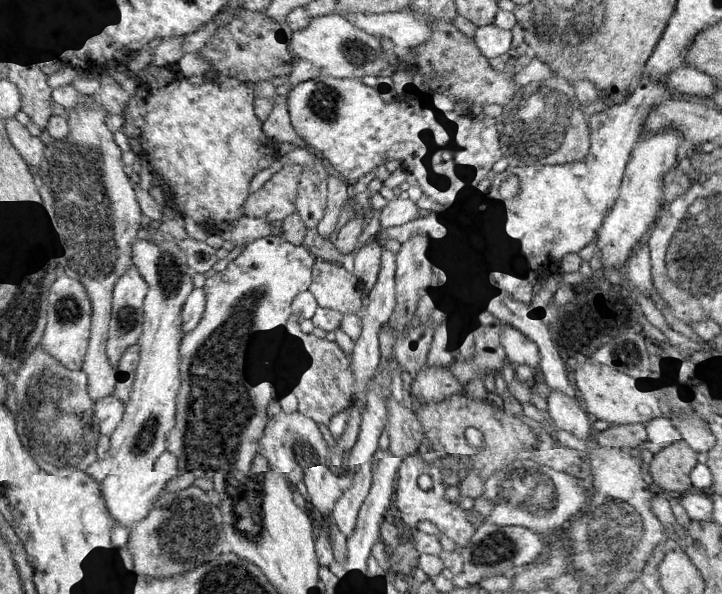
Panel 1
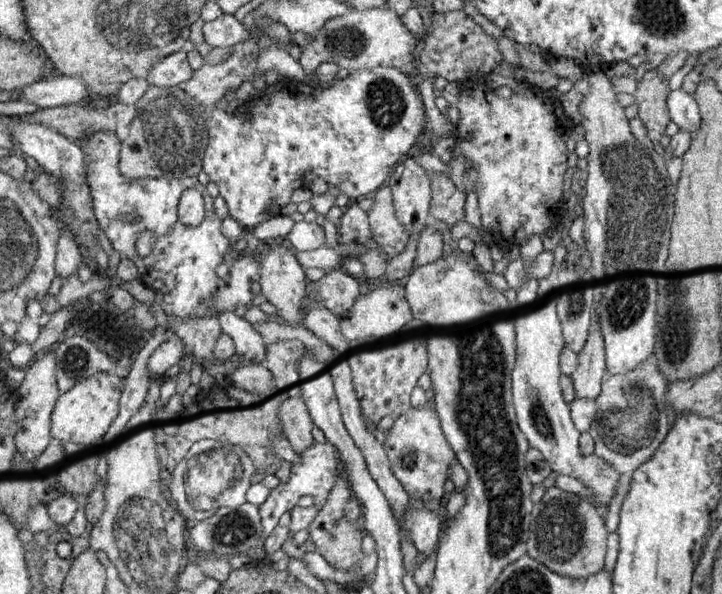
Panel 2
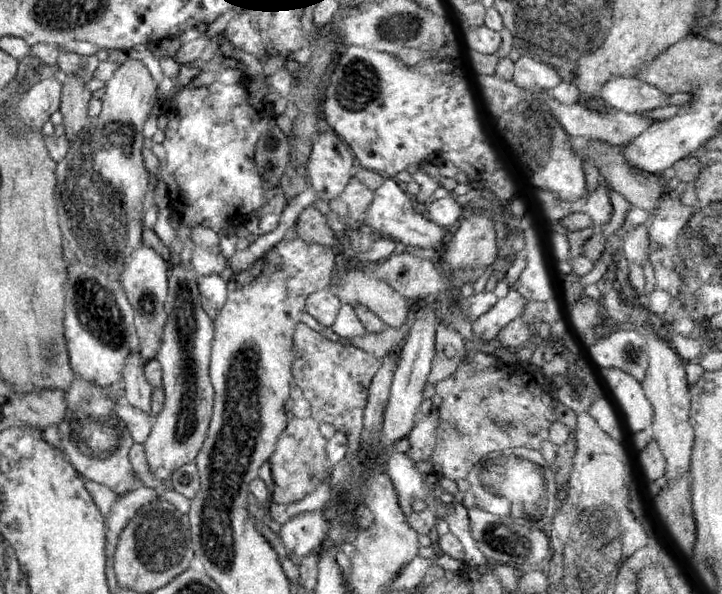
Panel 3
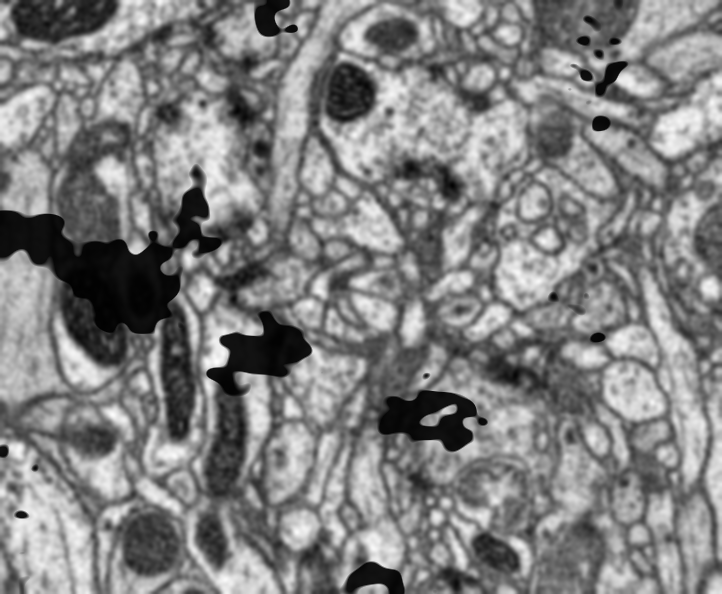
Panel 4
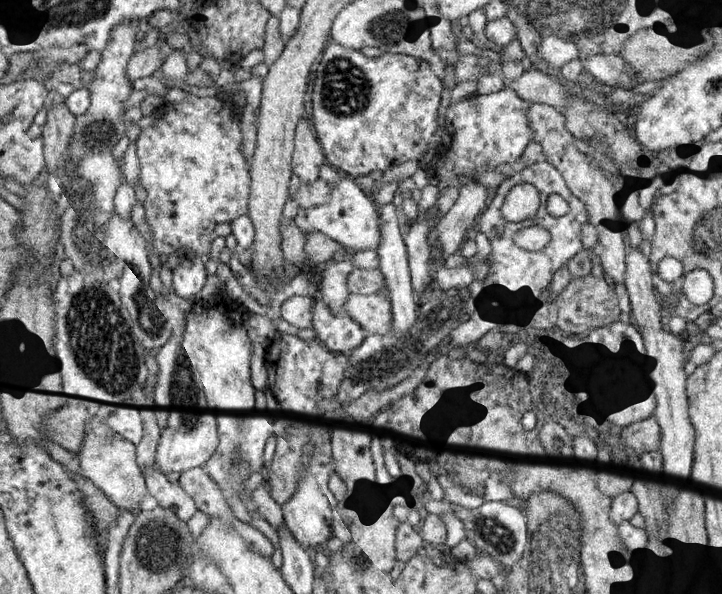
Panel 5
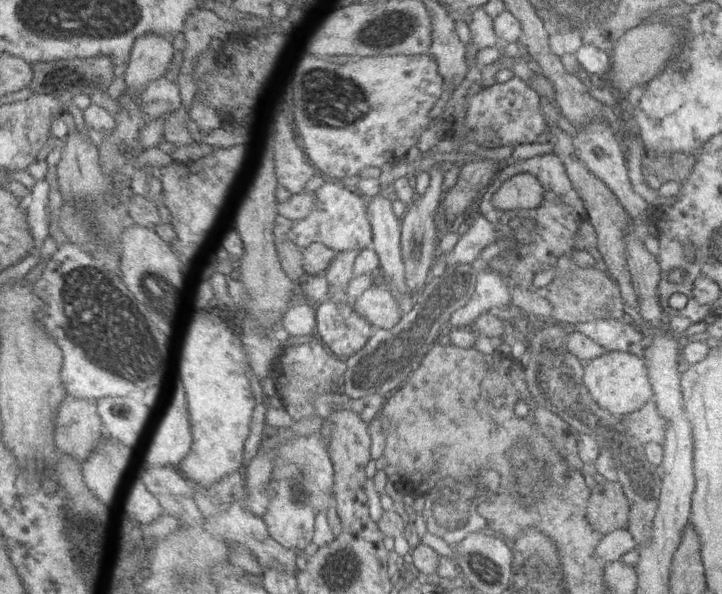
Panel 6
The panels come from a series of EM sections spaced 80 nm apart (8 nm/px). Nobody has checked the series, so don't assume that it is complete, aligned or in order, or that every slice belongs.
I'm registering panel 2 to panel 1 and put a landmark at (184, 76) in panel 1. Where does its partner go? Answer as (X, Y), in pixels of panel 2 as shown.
(510, 80)

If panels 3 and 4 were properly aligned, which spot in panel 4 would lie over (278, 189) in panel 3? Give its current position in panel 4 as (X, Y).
(267, 195)

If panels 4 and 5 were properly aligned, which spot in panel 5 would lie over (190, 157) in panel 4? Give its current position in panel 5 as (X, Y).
(178, 153)

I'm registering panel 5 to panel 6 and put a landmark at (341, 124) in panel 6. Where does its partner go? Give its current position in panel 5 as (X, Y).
(353, 116)

